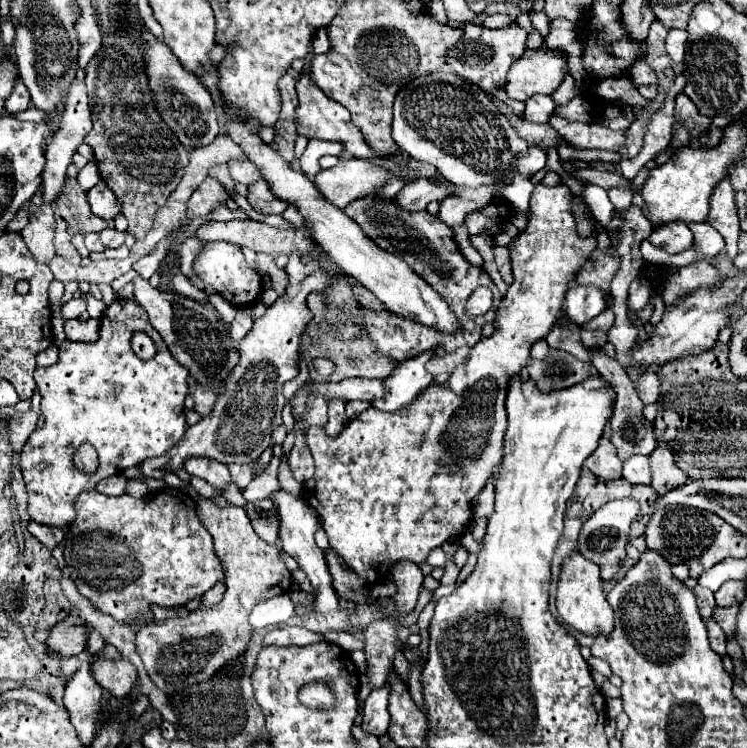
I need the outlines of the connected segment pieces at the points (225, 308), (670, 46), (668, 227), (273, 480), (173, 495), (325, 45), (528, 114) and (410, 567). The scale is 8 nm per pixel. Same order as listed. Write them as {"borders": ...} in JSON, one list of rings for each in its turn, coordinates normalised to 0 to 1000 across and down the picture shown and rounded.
{"borders":[[[[281,393],[278,396],[278,401],[295,420],[297,428],[304,434],[308,434],[317,420],[317,413],[309,409],[300,398],[292,393]]],[[[896,40],[896,45],[893,45],[893,70],[896,70],[896,75],[904,86],[914,83],[917,56],[920,56],[920,43],[917,40]]],[[[898,297],[874,307],[874,313],[869,316],[869,324],[896,340],[909,340],[925,332],[928,310],[914,297]]],[[[368,610],[368,615],[357,623],[355,642],[352,642],[352,639],[341,639],[341,642],[325,655],[328,668],[352,668],[352,666],[360,666],[363,660],[368,660],[371,655],[376,655],[376,647],[373,647],[373,642],[371,642],[373,618],[376,618],[376,615]]],[[[221,650],[210,658],[199,658],[194,666],[178,666],[173,660],[141,663],[130,655],[119,655],[106,660],[98,676],[103,687],[90,703],[87,717],[90,765],[114,799],[162,834],[181,840],[189,834],[194,837],[205,832],[202,810],[245,810],[301,773],[297,754],[285,734],[285,719],[266,698],[258,666],[240,652]]],[[[430,36],[424,40],[418,53],[418,61],[420,72],[436,71],[442,66],[436,36]]],[[[716,126],[714,131],[708,131],[708,134],[703,136],[700,158],[708,160],[708,163],[735,163],[740,147],[743,147],[743,139],[740,139],[738,128]]],[[[531,751],[523,758],[522,775],[531,783],[531,794],[526,799],[531,824],[544,824],[554,816],[568,773],[556,751]]]]}

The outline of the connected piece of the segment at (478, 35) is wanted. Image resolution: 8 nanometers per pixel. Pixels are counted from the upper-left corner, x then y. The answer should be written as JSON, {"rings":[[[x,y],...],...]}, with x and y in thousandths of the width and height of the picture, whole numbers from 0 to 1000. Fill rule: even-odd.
{"rings":[[[622,32],[620,37],[622,37],[622,45],[612,53],[612,61],[601,67],[601,72],[596,72],[596,83],[606,91],[612,102],[617,102],[620,107],[636,112],[649,123],[665,123],[676,118],[679,96],[684,86],[692,78],[697,78],[697,72],[705,67],[703,61],[705,43],[695,32],[684,32],[665,40],[639,35],[639,32]]]}

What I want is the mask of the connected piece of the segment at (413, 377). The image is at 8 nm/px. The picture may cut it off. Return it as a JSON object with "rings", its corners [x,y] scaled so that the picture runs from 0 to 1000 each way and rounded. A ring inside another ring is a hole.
{"rings":[[[572,468],[569,473],[561,473],[542,484],[531,484],[529,495],[518,505],[513,505],[515,532],[502,532],[497,543],[513,551],[526,551],[548,540],[566,519],[580,511],[580,503],[569,495],[569,484],[577,476],[580,468]]]}

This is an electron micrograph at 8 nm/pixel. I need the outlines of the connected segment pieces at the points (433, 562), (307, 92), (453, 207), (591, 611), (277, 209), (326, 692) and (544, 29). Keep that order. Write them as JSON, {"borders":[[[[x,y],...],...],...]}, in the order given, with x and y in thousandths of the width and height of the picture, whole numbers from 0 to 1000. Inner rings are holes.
{"borders":[[[[590,731],[580,734],[572,745],[572,753],[576,754],[580,759],[590,758],[594,759],[597,754],[597,741]]],[[[403,99],[395,110],[398,126],[400,126],[400,142],[395,152],[395,166],[398,166],[398,179],[408,184],[430,184],[430,187],[459,187],[462,201],[473,203],[483,214],[505,211],[497,198],[489,193],[483,176],[467,163],[467,147],[456,142],[454,136],[446,136],[440,128],[435,128],[424,115],[419,115],[414,99]]],[[[655,249],[639,254],[617,251],[612,262],[601,262],[590,270],[588,291],[598,302],[620,302],[622,291],[631,283],[649,278],[655,270],[660,270],[660,254],[655,254]]],[[[764,738],[751,754],[743,807],[751,826],[780,848],[799,850],[799,848],[818,848],[821,842],[821,813],[810,802],[802,773],[802,757],[797,751],[783,749],[783,743],[775,738]]],[[[347,238],[341,246],[333,249],[331,267],[349,286],[379,286],[382,278],[384,278],[384,273],[379,267],[371,267],[360,257],[360,249],[357,249],[357,243],[352,238]]],[[[430,912],[411,914],[400,928],[403,928],[403,939],[414,947],[443,947],[448,939],[444,922]]],[[[708,16],[708,21],[711,21],[714,35],[724,43],[724,48],[732,51],[732,45],[735,45],[735,24],[732,24],[732,19],[730,16]]]]}

